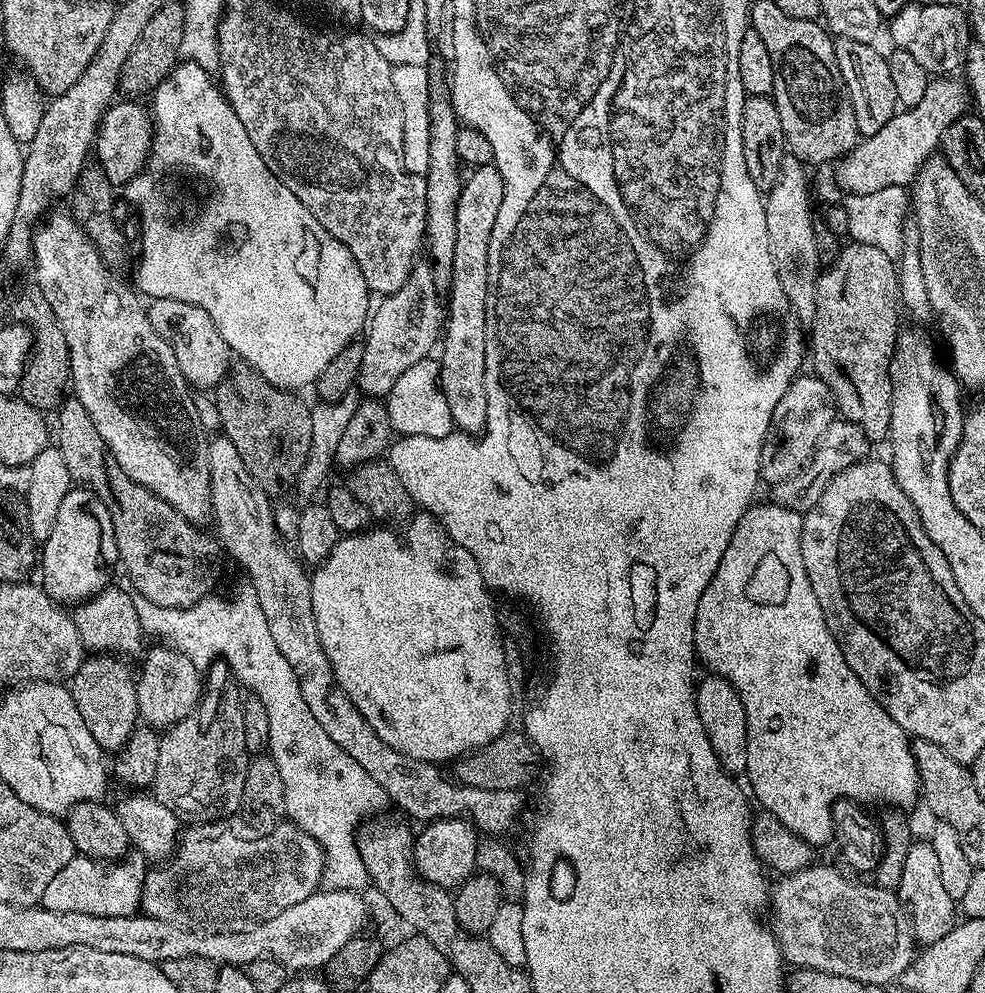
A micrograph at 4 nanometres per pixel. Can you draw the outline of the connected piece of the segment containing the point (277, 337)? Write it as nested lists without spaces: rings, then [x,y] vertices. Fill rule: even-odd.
[[[180,62],[150,92],[152,146],[138,175],[122,188],[125,198],[140,211],[140,261],[136,264],[135,287],[152,300],[174,298],[206,310],[214,326],[218,326],[218,334],[222,334],[226,346],[235,355],[237,352],[248,363],[245,365],[251,371],[266,378],[266,382],[270,382],[275,388],[301,390],[300,388],[306,387],[307,384],[308,387],[315,385],[322,370],[330,366],[334,357],[365,331],[370,319],[370,293],[366,286],[366,278],[362,278],[362,270],[358,270],[354,254],[350,254],[350,250],[346,250],[346,246],[342,246],[338,238],[331,236],[322,226],[322,222],[318,222],[318,218],[314,218],[314,214],[310,214],[310,210],[306,210],[306,206],[302,206],[302,202],[298,202],[298,198],[290,194],[290,190],[286,190],[282,181],[268,169],[266,162],[262,162],[258,150],[254,150],[254,142],[250,142],[246,134],[246,126],[238,122],[238,114],[234,114],[234,110],[228,105],[223,91],[208,76],[209,71],[200,64]]]

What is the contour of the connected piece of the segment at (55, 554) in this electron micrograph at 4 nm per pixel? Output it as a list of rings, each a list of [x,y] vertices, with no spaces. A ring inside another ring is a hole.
[[[73,486],[62,498],[58,509],[58,519],[50,538],[42,541],[42,551],[38,556],[38,568],[44,571],[42,587],[51,600],[61,606],[79,606],[95,596],[101,588],[107,587],[108,567],[114,564],[116,539],[110,510],[89,488]]]

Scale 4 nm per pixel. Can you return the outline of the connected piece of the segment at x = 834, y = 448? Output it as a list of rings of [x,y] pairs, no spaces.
[[[838,418],[826,430],[826,434],[818,442],[814,454],[804,463],[802,470],[798,470],[790,478],[782,482],[771,485],[771,503],[780,504],[784,508],[789,508],[801,514],[808,512],[822,498],[822,490],[833,480],[846,466],[854,466],[860,460],[869,455],[868,447],[870,441],[868,435],[860,429],[854,422]]]

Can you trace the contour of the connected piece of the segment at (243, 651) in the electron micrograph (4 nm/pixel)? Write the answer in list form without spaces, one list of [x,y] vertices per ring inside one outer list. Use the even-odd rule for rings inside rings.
[[[244,586],[244,589],[237,594],[233,600],[219,600],[216,594],[209,594],[203,600],[197,602],[189,608],[163,608],[162,606],[154,606],[154,602],[150,602],[146,598],[133,595],[134,610],[138,610],[138,618],[142,622],[145,633],[149,637],[157,636],[157,641],[163,642],[167,647],[178,650],[182,654],[186,654],[186,658],[190,658],[190,662],[194,662],[194,666],[201,670],[207,670],[217,663],[218,658],[232,669],[232,675],[245,689],[249,688],[249,693],[255,696],[255,699],[262,702],[262,706],[266,706],[266,714],[270,714],[270,738],[268,739],[266,748],[272,757],[272,761],[278,766],[278,774],[282,774],[282,786],[286,789],[286,806],[284,807],[287,819],[299,826],[303,832],[310,834],[322,846],[324,851],[324,878],[322,881],[325,889],[346,890],[347,892],[360,892],[369,887],[368,871],[362,862],[362,858],[358,854],[358,846],[356,845],[356,833],[361,824],[365,820],[370,820],[374,816],[379,816],[385,811],[384,807],[389,807],[390,801],[386,790],[382,790],[382,786],[378,786],[378,782],[374,782],[374,778],[370,778],[370,774],[366,774],[366,770],[362,770],[362,766],[358,766],[358,762],[354,762],[354,758],[350,758],[350,754],[346,754],[346,750],[342,750],[342,746],[338,746],[338,742],[333,742],[326,734],[326,730],[322,730],[322,726],[318,726],[318,722],[314,722],[314,714],[310,714],[310,710],[306,710],[306,702],[302,702],[302,690],[298,690],[298,678],[294,678],[294,670],[290,670],[290,662],[286,662],[286,658],[282,658],[282,653],[278,651],[278,646],[274,646],[274,638],[270,638],[270,626],[266,626],[266,618],[262,615],[262,606],[258,606],[258,598],[256,592],[250,586]]]

